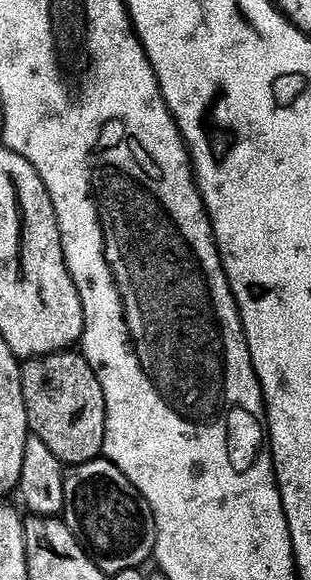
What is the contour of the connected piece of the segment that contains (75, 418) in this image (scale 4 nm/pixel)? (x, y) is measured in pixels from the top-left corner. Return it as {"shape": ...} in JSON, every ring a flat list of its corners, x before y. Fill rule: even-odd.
{"shape":[[65,351,23,362,20,370,31,436,42,439,65,467,97,460,106,439,106,395,92,364,83,352]]}

